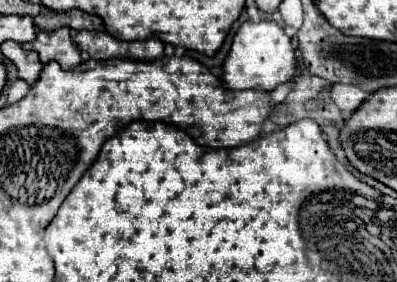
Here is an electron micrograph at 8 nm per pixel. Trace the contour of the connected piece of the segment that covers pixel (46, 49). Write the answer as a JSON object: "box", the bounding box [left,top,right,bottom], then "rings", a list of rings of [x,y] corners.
{"box":[23,28,83,70],"rings":[[[61,28],[61,30],[53,30],[53,32],[39,30],[37,38],[33,42],[23,44],[23,48],[39,52],[39,58],[43,64],[57,60],[61,64],[61,68],[65,68],[65,70],[75,68],[83,60],[81,50],[73,42],[69,28]]]}

